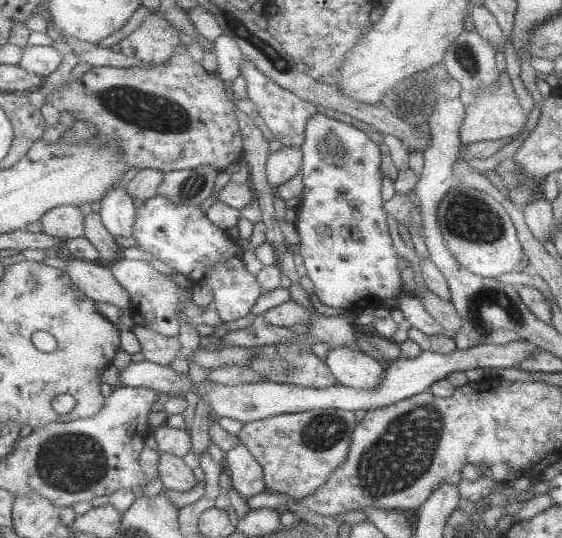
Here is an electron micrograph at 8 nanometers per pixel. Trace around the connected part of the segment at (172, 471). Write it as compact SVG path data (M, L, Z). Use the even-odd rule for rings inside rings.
M163 452L160 463L160 475L165 485L165 490L193 491L200 479L195 474L195 468L190 466L183 457L172 453Z

